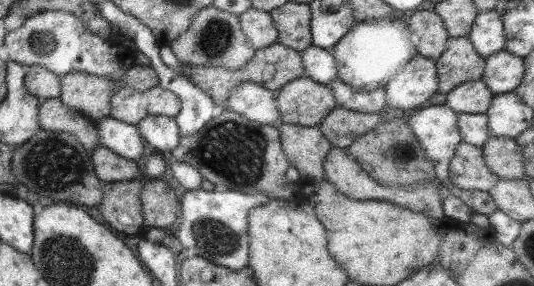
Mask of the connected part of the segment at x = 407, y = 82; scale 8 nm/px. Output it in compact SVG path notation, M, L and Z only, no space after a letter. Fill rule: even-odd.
M418 53L384 85L386 106L413 112L438 90L436 67L433 61Z

